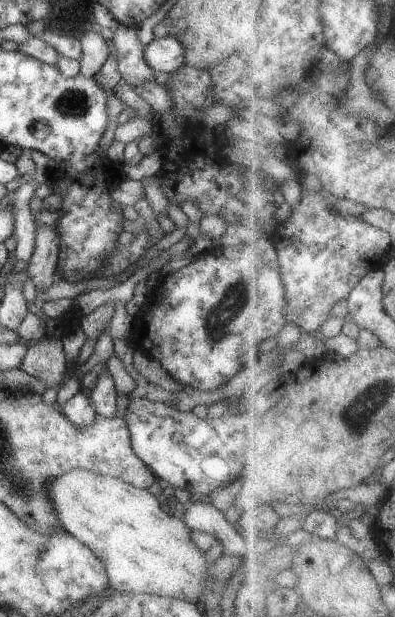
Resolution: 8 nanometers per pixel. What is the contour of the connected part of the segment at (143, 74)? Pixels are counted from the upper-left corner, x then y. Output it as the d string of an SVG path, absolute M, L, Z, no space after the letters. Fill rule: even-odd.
M120 24L114 32L112 42L115 45L117 65L121 77L128 85L145 80L157 80L163 87L170 75L156 72L144 58L144 45L138 38L138 30Z

